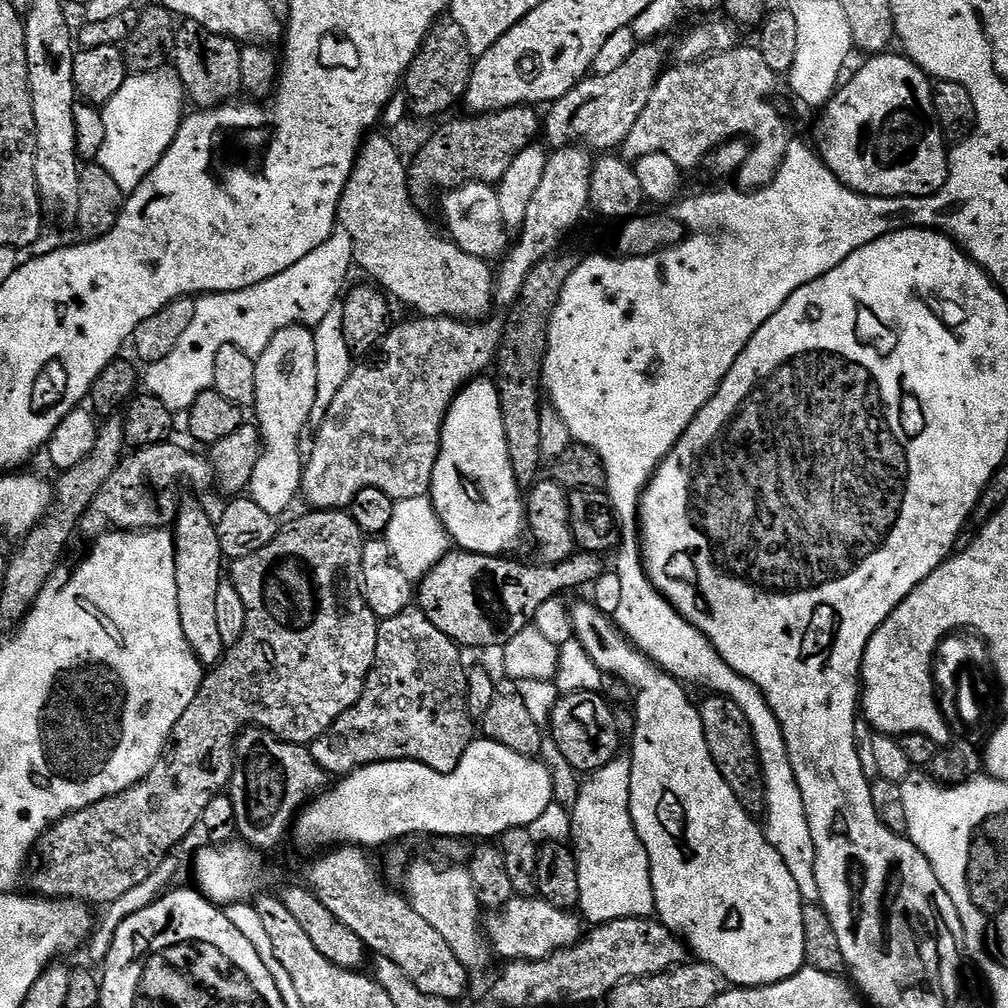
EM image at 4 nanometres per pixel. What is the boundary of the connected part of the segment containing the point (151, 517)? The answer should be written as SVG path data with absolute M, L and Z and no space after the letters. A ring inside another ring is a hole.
M165 442L129 451L124 461L110 474L109 480L80 520L79 531L99 538L113 530L164 530L173 523L177 511L176 491L188 483L196 492L213 491L214 466L207 455L195 456L180 444Z

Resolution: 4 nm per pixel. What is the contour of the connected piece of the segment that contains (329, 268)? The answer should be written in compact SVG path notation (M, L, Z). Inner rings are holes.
M337 227L332 237L318 246L318 250L310 250L310 254L294 262L290 270L282 270L282 274L274 274L274 278L266 278L266 282L258 282L242 290L201 295L196 300L190 327L182 333L174 349L166 354L166 358L143 369L142 384L148 387L145 388L147 395L158 398L158 402L162 402L162 406L166 406L173 414L187 413L199 394L212 388L214 358L222 346L233 344L247 356L255 358L263 354L266 346L270 346L274 334L297 326L310 328L313 329L318 390L315 391L309 427L318 430L328 416L338 390L345 384L354 367L354 354L346 345L343 325L345 310L339 301L346 288L344 279L353 268L352 239L344 228Z

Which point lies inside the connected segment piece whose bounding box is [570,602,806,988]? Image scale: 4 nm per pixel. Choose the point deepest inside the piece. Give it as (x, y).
(718, 883)

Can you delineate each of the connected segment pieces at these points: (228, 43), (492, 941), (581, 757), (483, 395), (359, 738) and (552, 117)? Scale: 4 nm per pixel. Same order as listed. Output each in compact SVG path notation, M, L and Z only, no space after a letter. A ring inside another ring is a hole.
M193 20L183 21L176 31L175 46L172 51L171 63L174 70L179 74L180 81L184 87L187 99L196 103L197 109L219 108L221 104L226 104L237 99L236 95L242 92L242 58L240 57L241 45L239 41L230 39L229 36L214 34L200 26Z
M516 896L505 908L487 915L484 920L489 945L497 957L502 956L508 962L544 960L562 949L570 948L583 937L582 926L583 921L575 911L559 908L536 896Z
M565 692L552 708L552 732L550 738L558 742L562 758L581 774L591 774L621 755L620 728L612 708L595 692Z
M491 379L469 380L452 400L442 426L440 453L432 475L430 499L448 531L451 543L457 549L483 556L504 556L515 553L512 551L526 536L526 500L522 495L522 486L516 481L510 450L506 450L506 426L502 426L500 395Z
M418 606L402 610L389 620L380 621L378 646L376 647L376 664L368 675L367 687L359 702L346 714L342 714L329 726L317 740L313 740L310 751L314 762L326 774L333 772L333 777L348 775L365 764L377 764L387 760L413 760L430 766L430 770L452 772L462 754L472 745L474 733L473 718L467 710L466 665L460 661L462 649L455 644Z
M648 42L637 46L619 70L601 76L585 76L574 90L553 100L547 109L548 116L546 112L542 124L543 135L548 135L547 143L553 149L583 145L596 154L608 154L619 149L630 130L634 130L634 122L638 122L642 110L646 110L650 94L654 94L654 86L665 68L663 46L660 42Z

